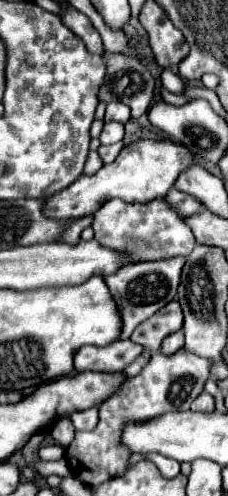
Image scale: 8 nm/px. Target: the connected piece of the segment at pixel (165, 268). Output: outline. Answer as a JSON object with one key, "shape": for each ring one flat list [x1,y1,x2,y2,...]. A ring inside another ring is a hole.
{"shape":[[173,256,165,260,155,260,155,262,135,262,121,268,121,272,115,272,113,276,105,276,105,284,109,286,109,292,117,304,117,310,123,322,119,340,127,340,141,322,145,322,149,316,153,316,157,310,161,310,177,296,183,264,185,264,183,256]]}

